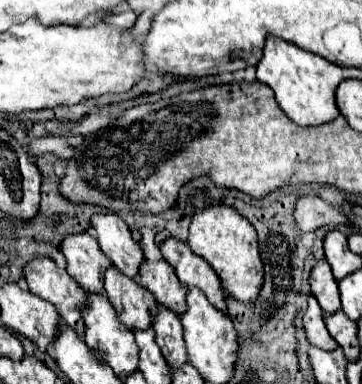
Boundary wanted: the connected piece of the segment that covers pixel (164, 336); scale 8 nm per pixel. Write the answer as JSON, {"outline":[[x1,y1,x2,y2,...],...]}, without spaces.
{"outline":[[159,304,157,312,153,314,153,330,155,340,171,368,179,368,187,360,185,352,185,340,183,340,183,326,177,314,173,310,165,310,165,306]]}

